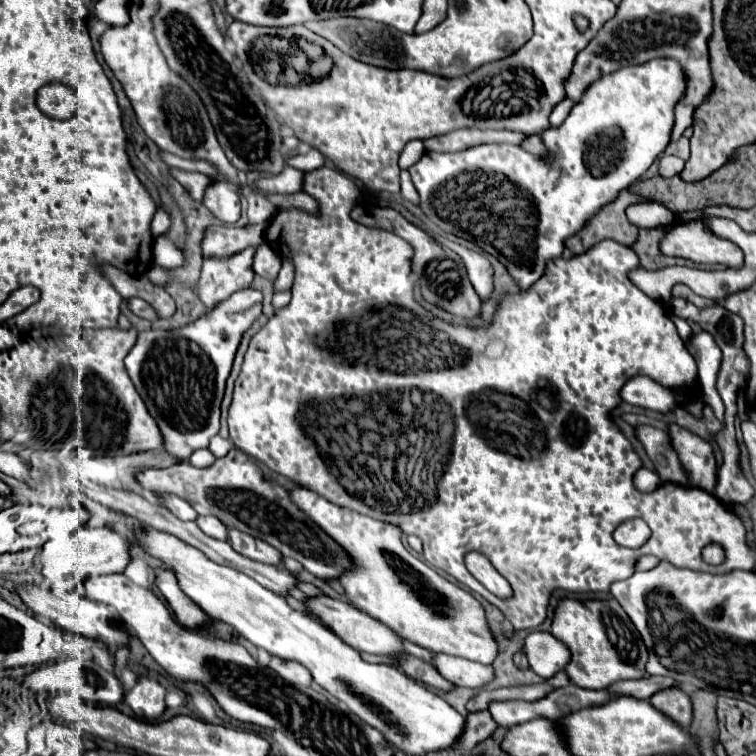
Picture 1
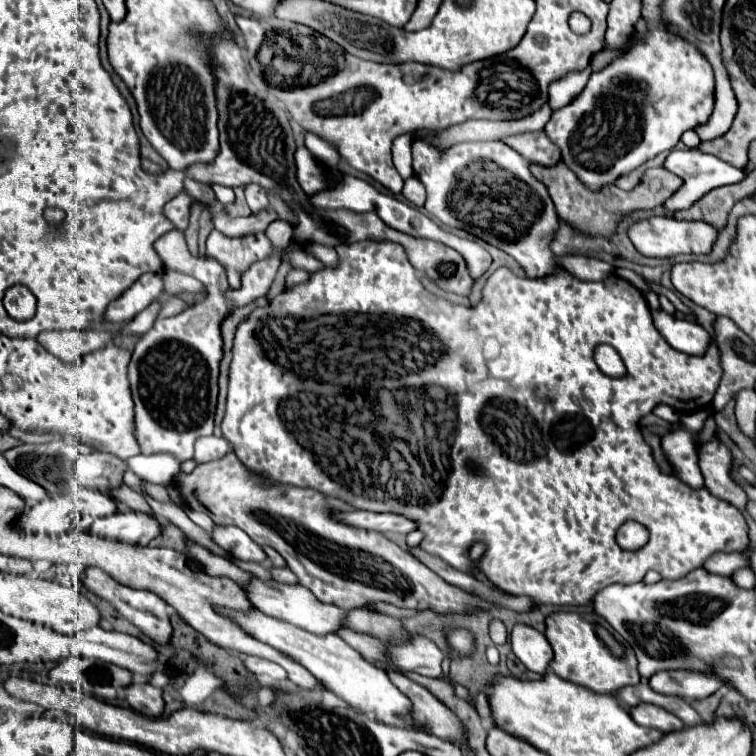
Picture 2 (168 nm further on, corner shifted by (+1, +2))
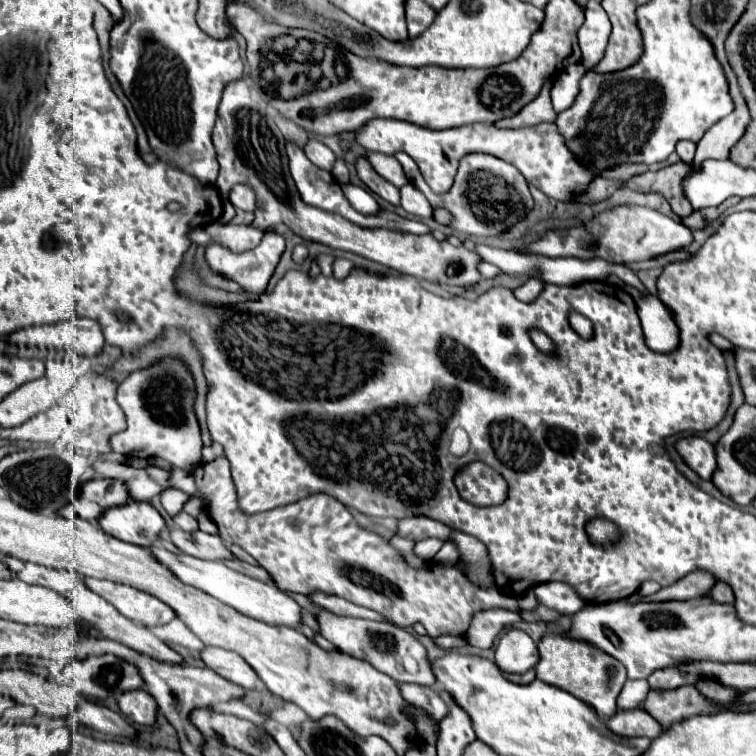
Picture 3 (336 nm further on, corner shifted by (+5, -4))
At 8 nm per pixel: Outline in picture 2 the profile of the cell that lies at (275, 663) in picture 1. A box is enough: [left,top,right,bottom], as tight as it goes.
[242,655,288,681]

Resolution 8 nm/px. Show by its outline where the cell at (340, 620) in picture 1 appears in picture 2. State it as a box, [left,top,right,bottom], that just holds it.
[248,579,348,635]

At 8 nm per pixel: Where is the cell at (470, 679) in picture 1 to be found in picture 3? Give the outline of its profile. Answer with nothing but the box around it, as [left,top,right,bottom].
[316,609,436,687]

